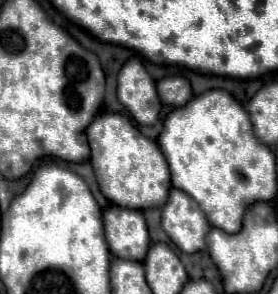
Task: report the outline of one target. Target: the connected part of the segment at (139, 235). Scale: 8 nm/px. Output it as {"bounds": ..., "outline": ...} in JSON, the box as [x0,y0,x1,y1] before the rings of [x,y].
{"bounds":[103,205,149,261],"outline":[[[111,205],[103,213],[105,239],[115,257],[143,261],[149,249],[149,233],[145,217],[137,209]]]}

